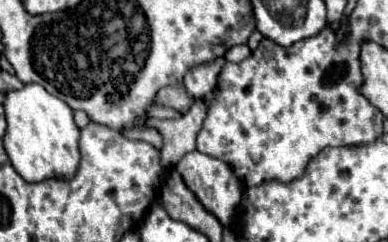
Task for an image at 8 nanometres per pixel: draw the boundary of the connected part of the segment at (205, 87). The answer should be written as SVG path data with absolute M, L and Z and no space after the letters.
M219 57L211 63L201 63L201 65L195 65L193 69L189 69L183 77L183 85L185 89L195 97L195 99L201 99L207 91L211 91L211 87L215 87L215 79L221 71L221 67L225 65L225 59Z

